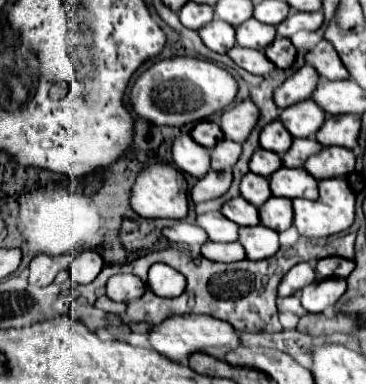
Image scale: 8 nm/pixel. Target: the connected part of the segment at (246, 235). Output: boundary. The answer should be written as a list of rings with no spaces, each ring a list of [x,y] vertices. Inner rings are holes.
[[[265,226],[241,228],[239,242],[243,244],[249,260],[269,258],[279,250],[279,234],[275,230],[265,228]]]

